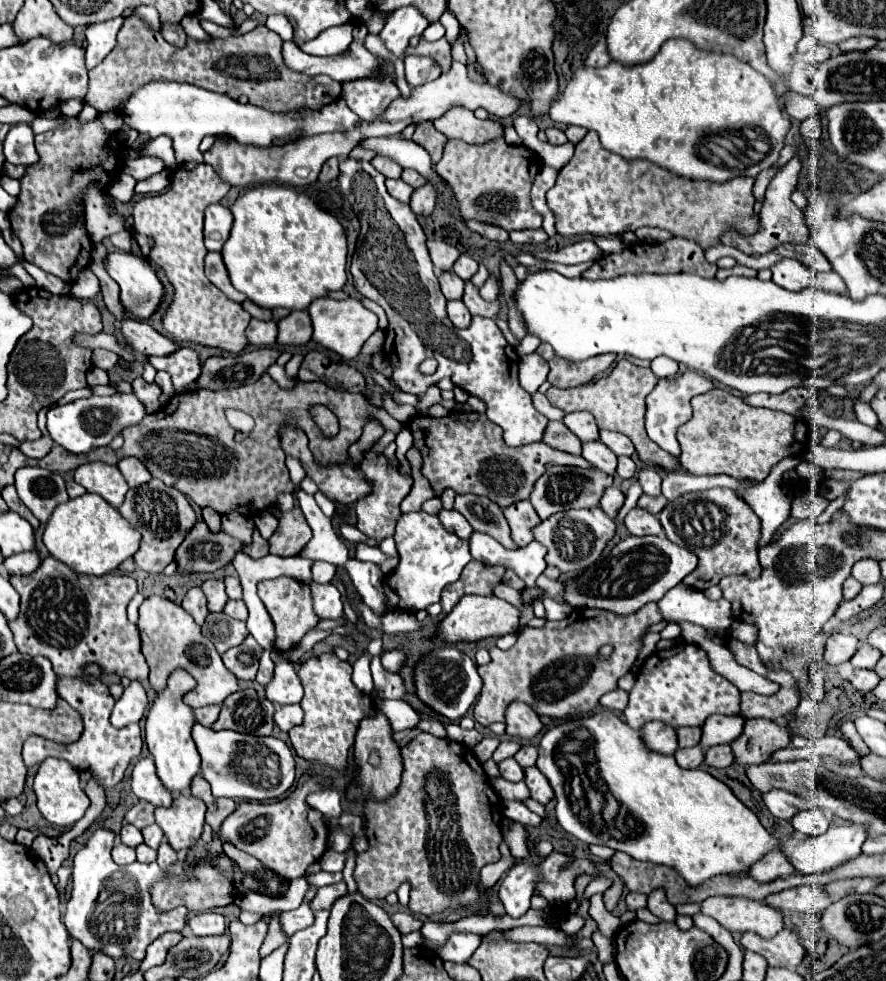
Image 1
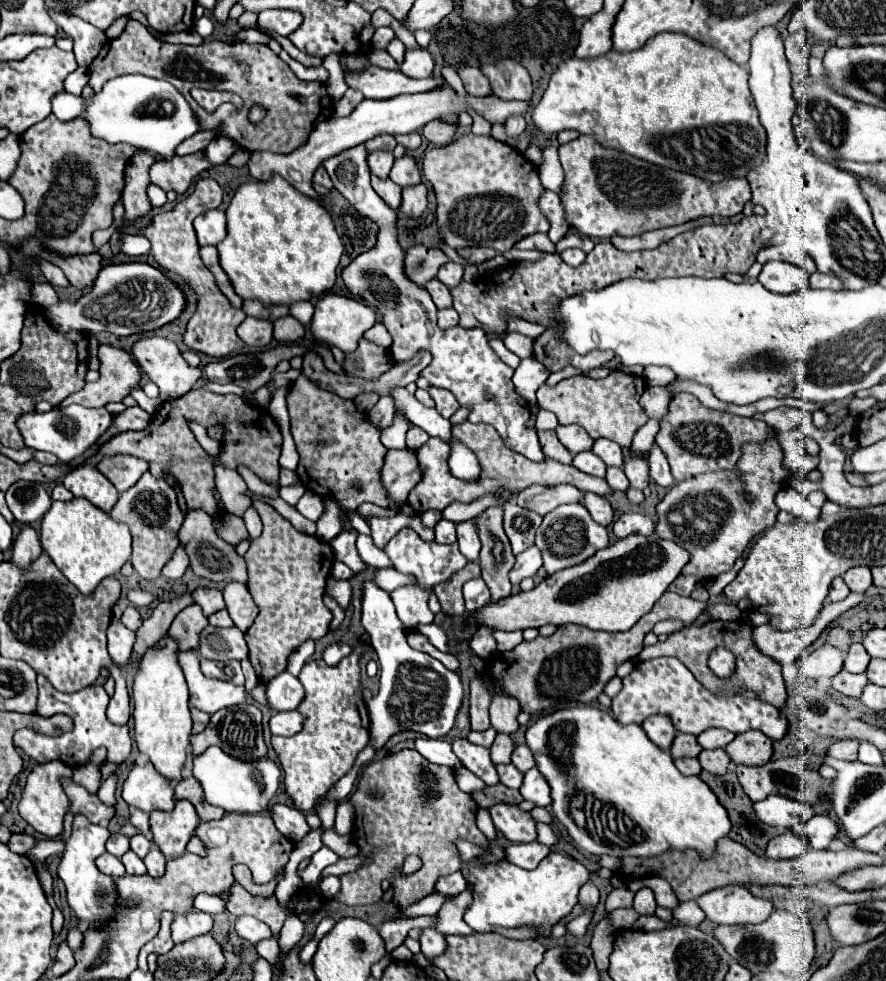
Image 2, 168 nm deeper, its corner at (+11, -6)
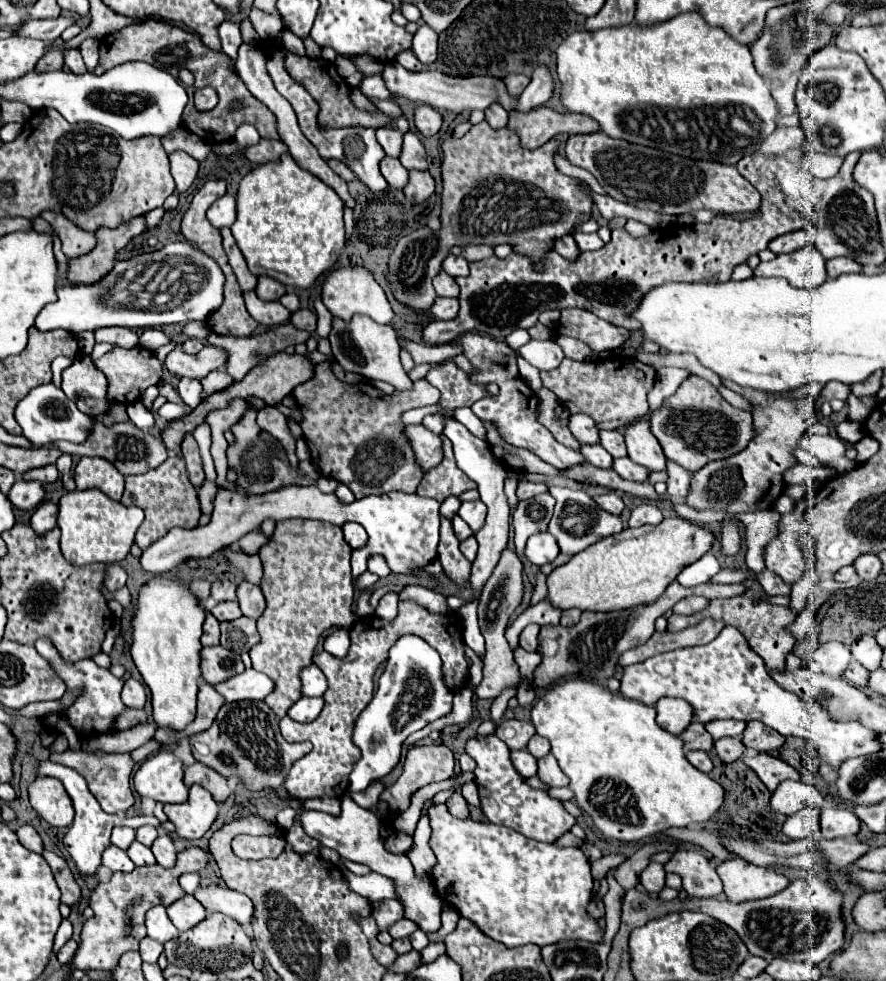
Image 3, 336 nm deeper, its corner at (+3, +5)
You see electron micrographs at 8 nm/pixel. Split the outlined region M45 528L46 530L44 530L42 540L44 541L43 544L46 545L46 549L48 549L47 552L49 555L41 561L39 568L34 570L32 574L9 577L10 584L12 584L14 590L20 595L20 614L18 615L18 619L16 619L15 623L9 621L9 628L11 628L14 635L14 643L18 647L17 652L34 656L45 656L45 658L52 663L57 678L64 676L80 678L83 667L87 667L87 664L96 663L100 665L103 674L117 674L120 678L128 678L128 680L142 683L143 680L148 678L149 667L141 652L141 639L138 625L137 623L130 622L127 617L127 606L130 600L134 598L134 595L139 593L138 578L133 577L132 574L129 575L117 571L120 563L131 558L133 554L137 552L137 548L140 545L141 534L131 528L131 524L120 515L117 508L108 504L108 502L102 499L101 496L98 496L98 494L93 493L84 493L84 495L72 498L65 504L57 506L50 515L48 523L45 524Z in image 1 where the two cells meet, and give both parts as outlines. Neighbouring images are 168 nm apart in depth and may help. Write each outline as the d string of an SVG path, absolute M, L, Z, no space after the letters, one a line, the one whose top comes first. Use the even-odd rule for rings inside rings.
M84 493L57 506L45 524L43 538L47 552L77 574L103 576L117 571L118 565L131 558L140 545L141 534L98 494Z
M48 555L41 561L39 568L34 570L32 574L18 577L10 576L9 580L14 590L20 595L20 614L18 615L18 619L16 619L15 623L9 621L9 628L11 628L14 635L14 643L18 647L17 652L34 656L45 656L45 658L52 663L57 678L64 676L80 678L83 667L87 667L87 664L91 663L99 664L103 674L117 674L120 678L128 678L128 680L138 681L140 683L148 678L149 667L141 652L141 639L138 625L137 623L130 622L127 617L127 606L130 600L134 598L134 595L139 593L138 578L133 577L132 574L119 573L119 571L112 571L103 576L77 574L72 568L60 562L60 560L56 560L56 558Z

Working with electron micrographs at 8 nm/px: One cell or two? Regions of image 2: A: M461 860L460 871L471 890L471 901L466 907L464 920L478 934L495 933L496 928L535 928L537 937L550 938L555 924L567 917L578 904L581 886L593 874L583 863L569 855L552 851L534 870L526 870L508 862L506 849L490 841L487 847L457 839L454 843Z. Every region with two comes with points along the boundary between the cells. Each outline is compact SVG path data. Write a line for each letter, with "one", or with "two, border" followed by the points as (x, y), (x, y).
A: one

